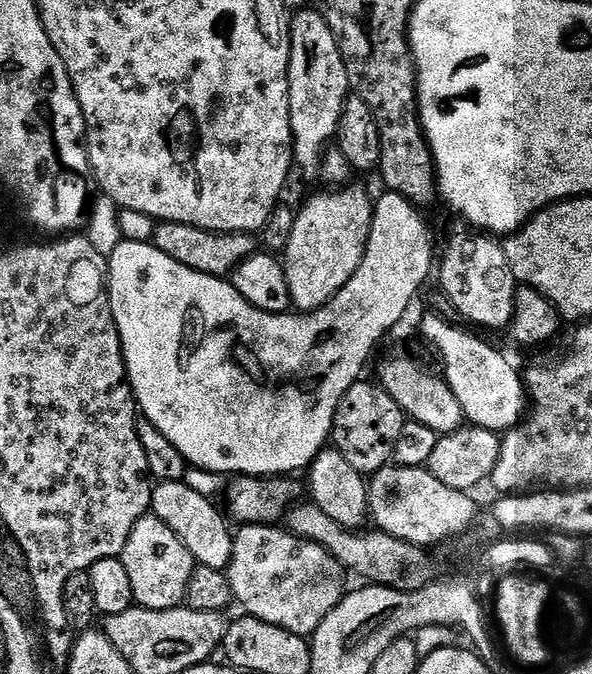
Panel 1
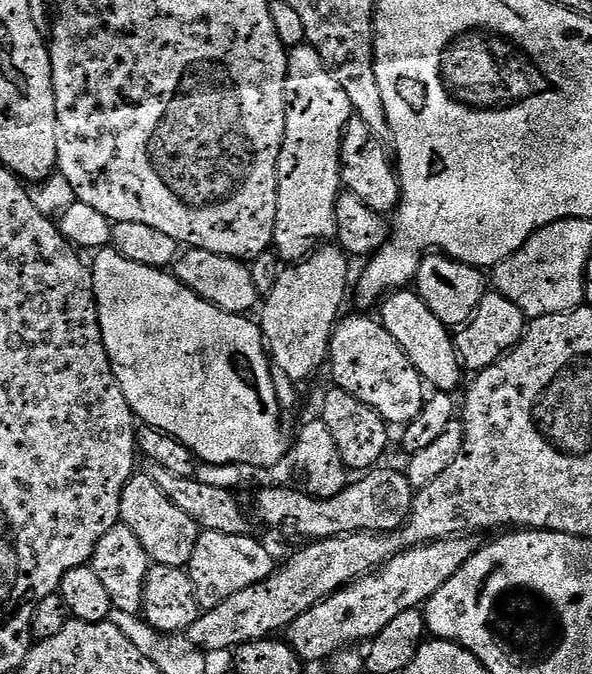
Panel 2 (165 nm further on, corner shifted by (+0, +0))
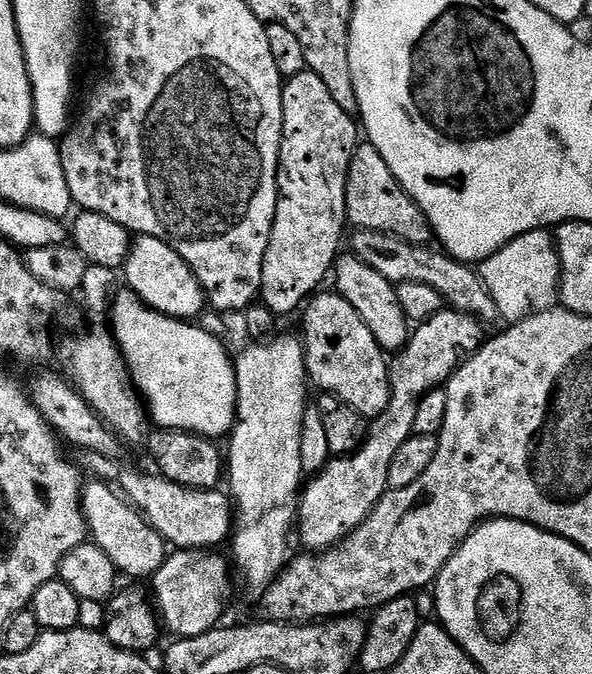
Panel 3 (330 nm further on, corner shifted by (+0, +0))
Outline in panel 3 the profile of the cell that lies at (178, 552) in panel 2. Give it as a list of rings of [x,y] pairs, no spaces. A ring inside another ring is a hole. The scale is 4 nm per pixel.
[[[97,480],[88,483],[81,489],[81,510],[91,541],[105,552],[119,573],[149,579],[167,559],[166,542],[109,483]]]

